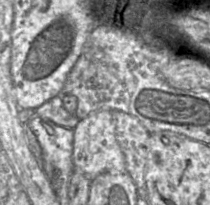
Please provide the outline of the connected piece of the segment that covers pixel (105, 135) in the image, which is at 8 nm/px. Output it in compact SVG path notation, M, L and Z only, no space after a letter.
M99 110L81 119L74 130L73 163L90 180L110 172L126 172L125 156L116 137L116 125L113 111Z

